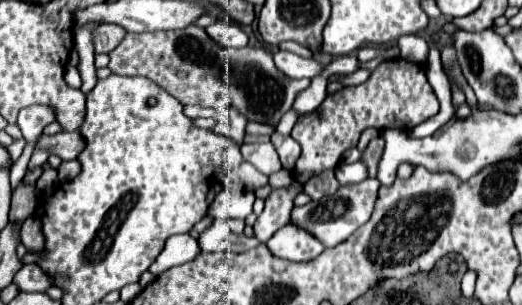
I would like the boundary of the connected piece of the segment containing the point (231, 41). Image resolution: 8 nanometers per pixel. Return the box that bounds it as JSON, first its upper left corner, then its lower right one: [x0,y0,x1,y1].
[205,20,249,48]

